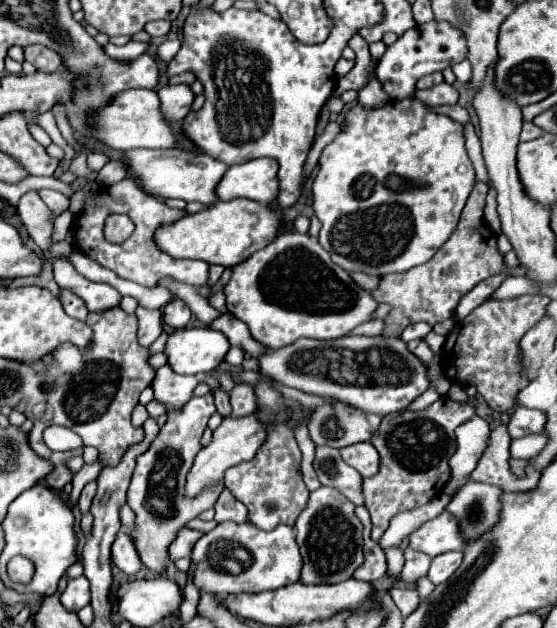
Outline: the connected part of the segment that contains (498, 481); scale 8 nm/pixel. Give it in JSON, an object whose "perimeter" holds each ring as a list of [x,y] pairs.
{"perimeter":[[[507,425],[495,427],[489,437],[489,449],[485,450],[475,471],[469,475],[469,479],[493,483],[507,491],[535,491],[539,473],[535,473],[533,477],[523,477],[523,479],[513,477],[509,463],[507,463],[510,443],[511,437],[507,433]]]}

